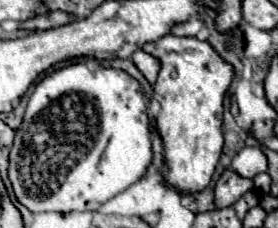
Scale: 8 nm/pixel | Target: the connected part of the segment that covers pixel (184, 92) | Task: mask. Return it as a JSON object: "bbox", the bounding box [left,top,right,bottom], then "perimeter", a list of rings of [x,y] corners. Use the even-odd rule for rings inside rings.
{"bbox":[142,34,234,192],"perimeter":[[[168,34],[146,44],[142,50],[160,62],[154,98],[162,106],[156,126],[164,142],[164,180],[180,192],[200,192],[210,184],[222,154],[224,96],[232,84],[234,66],[222,60],[208,40],[198,40],[194,36]]]}

